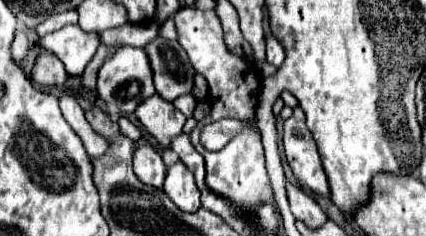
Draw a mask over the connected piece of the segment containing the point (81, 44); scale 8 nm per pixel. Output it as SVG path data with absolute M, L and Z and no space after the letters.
M67 25L39 39L39 47L53 51L69 75L81 75L101 45L99 33L87 33L79 25Z

